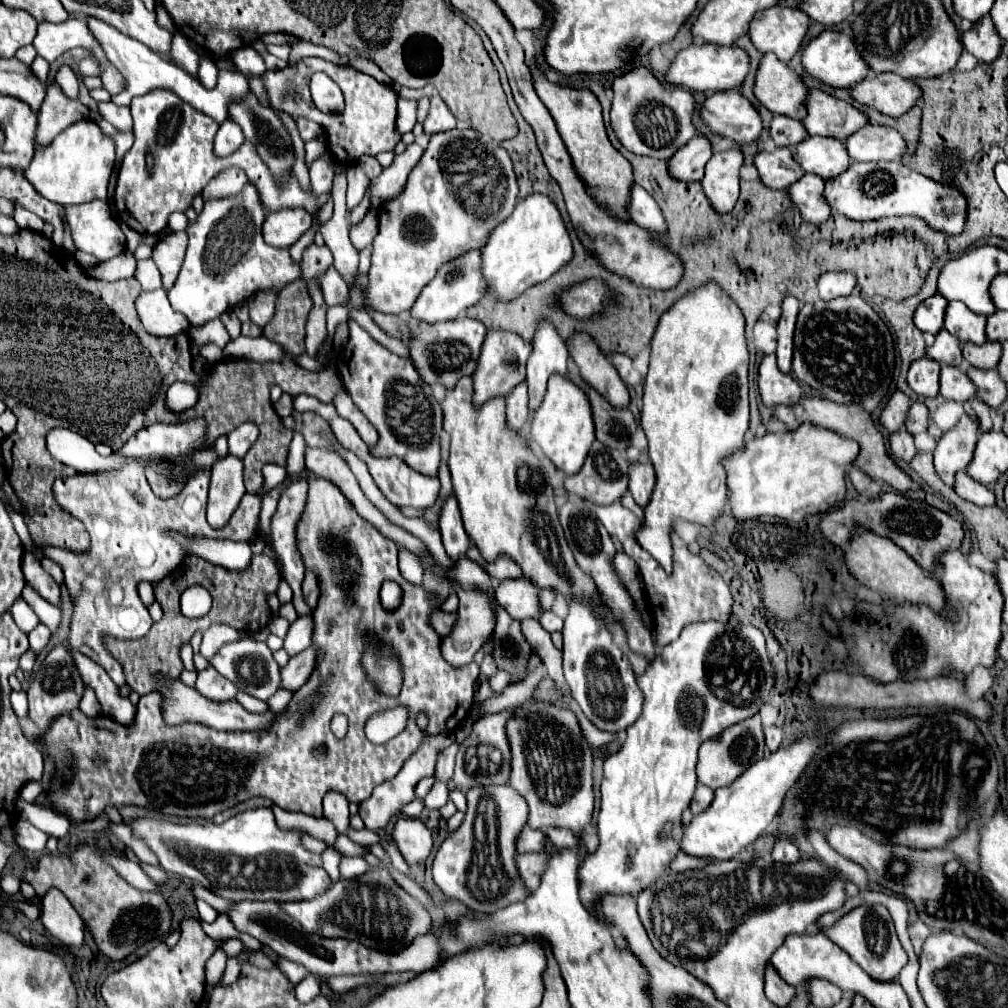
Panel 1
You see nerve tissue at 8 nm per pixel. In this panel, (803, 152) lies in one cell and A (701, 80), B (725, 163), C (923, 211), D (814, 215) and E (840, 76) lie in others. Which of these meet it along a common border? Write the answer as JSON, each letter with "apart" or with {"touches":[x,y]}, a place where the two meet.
{"A":"apart","B":"apart","C":{"touches":[841,173]},"D":{"touches":[816,175]},"E":"apart"}

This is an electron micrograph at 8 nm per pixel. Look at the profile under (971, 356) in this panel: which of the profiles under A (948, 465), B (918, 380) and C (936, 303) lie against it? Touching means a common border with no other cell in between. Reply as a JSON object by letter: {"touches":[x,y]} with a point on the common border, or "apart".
{"A":"apart","B":"apart","C":"apart"}

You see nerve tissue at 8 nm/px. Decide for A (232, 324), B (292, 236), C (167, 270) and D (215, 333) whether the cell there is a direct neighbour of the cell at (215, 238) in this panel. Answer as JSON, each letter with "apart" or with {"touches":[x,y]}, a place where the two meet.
{"A":{"touches":[224,312]},"B":{"touches":[268,243]},"C":{"touches":[183,260]},"D":{"touches":[205,323]}}

